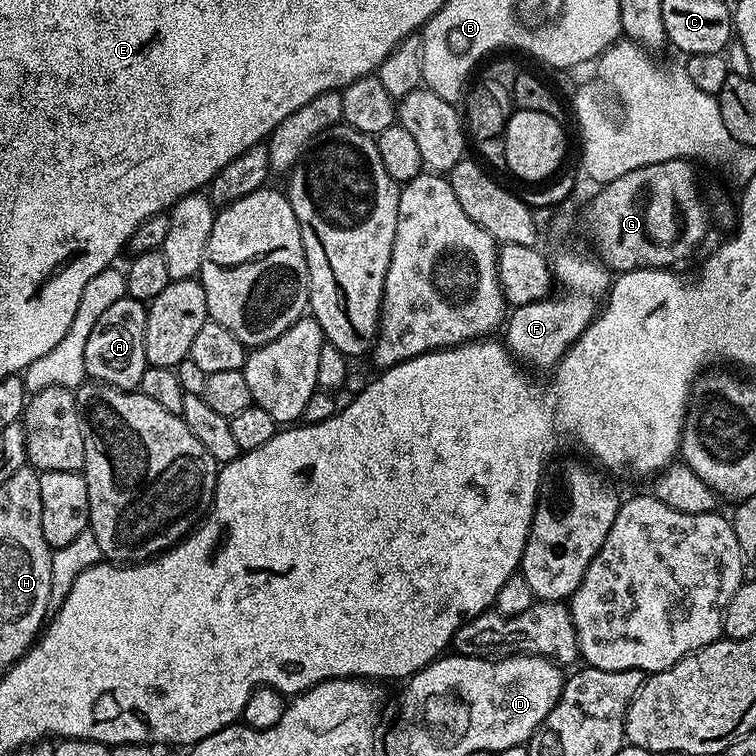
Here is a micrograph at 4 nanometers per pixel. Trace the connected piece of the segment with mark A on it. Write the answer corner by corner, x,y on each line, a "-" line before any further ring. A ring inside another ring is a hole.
125,298
114,302
94,326
90,342
86,342
86,370
95,383
107,384
121,390
139,389
142,374
150,367
146,358
144,327
148,321
148,309
141,301

